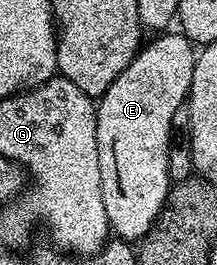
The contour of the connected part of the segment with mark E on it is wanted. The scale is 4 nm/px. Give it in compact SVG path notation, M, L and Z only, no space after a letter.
M169 30L158 36L161 36L158 40L150 44L148 41L142 47L127 70L123 70L123 74L119 74L119 78L115 78L115 82L111 82L109 89L99 97L97 104L97 145L103 207L107 209L107 222L112 235L130 242L140 241L148 234L169 197L169 135L174 135L175 110L186 103L193 77L193 41L177 30Z

